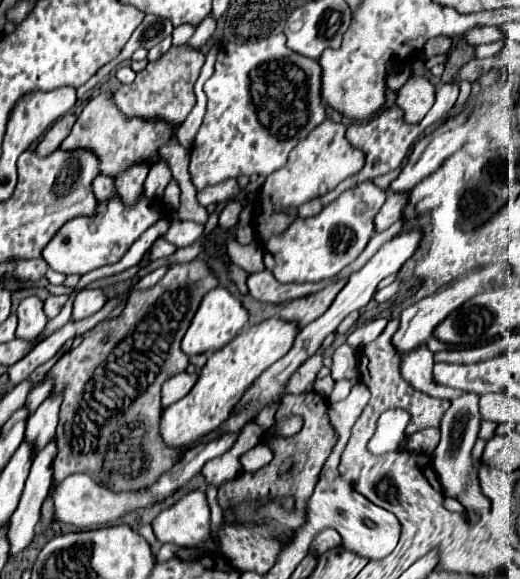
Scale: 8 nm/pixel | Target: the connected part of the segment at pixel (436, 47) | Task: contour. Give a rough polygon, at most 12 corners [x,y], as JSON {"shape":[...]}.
{"shape":[[443,37],[443,43],[429,41],[425,43],[423,55],[433,57],[447,53],[451,39]]}

